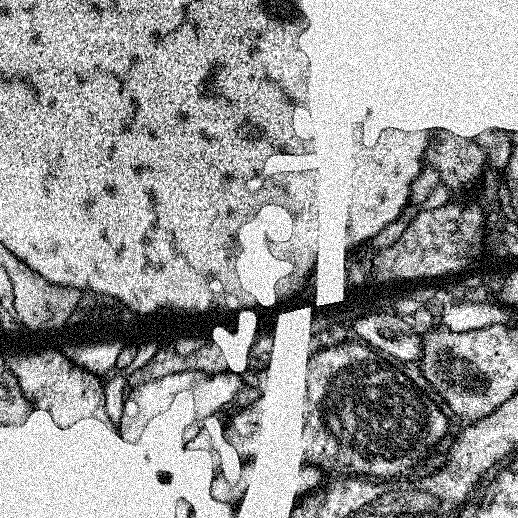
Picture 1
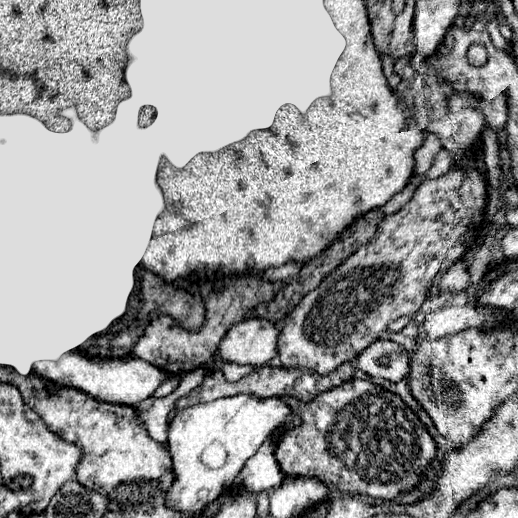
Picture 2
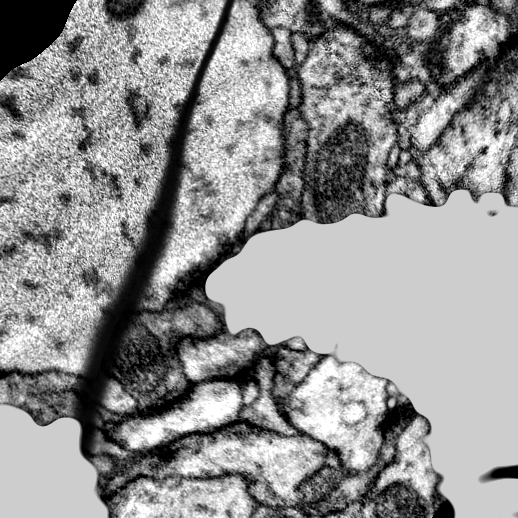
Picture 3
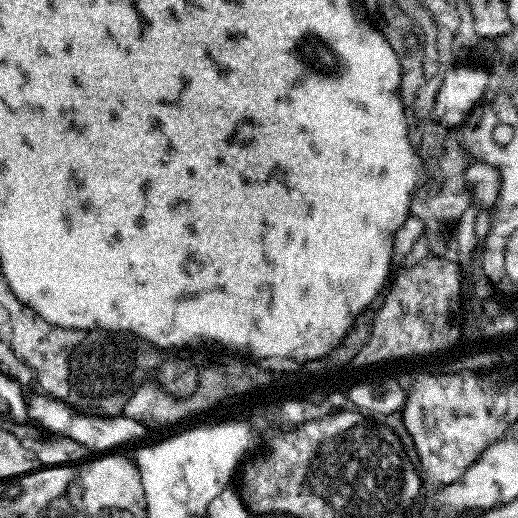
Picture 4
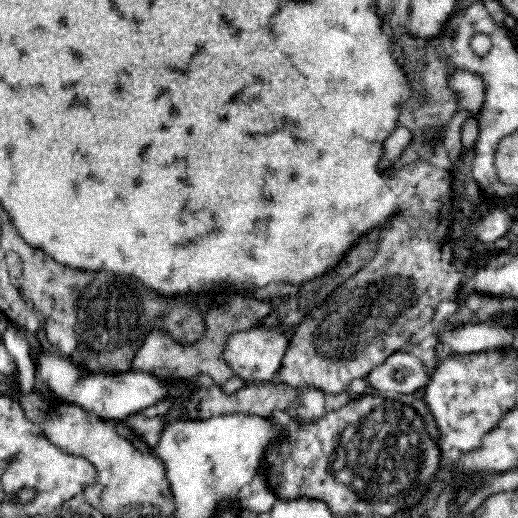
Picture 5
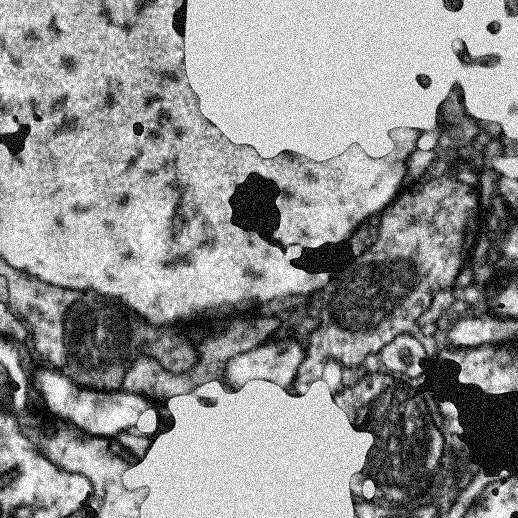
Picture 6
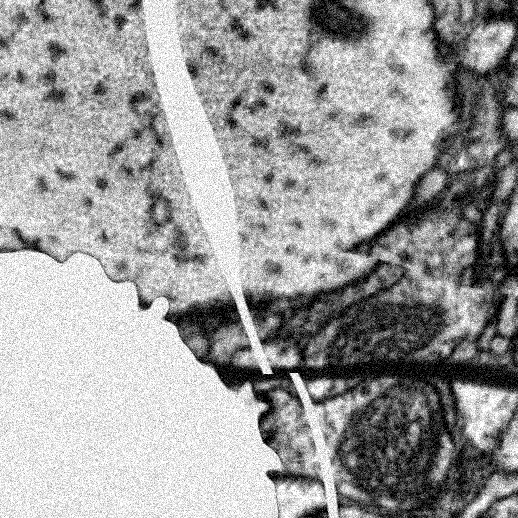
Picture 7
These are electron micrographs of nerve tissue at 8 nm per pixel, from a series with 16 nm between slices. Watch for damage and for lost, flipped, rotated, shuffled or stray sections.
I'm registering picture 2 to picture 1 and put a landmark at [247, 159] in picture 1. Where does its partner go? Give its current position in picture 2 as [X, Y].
[252, 143]

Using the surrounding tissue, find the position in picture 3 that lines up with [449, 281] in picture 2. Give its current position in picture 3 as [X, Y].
[404, 99]

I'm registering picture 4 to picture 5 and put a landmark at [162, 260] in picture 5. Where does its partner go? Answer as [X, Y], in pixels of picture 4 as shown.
[163, 313]

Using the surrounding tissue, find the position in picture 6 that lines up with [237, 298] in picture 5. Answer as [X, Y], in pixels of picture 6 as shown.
[236, 321]

